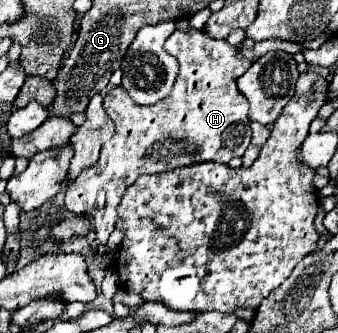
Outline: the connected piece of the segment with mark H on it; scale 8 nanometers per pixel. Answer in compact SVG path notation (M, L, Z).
M187 28L187 30L175 30L167 42L165 50L179 60L179 74L175 78L175 86L167 98L157 102L155 106L139 106L131 102L131 96L123 90L123 86L115 86L107 92L103 98L103 108L107 116L115 124L115 134L109 138L103 148L99 162L79 174L79 178L67 188L65 192L65 208L75 212L75 214L89 214L95 226L97 240L101 242L97 252L101 256L107 256L107 266L113 266L111 254L105 250L107 240L111 232L115 230L117 222L117 206L125 194L125 190L143 174L159 174L159 172L169 172L187 164L197 164L197 162L219 162L227 164L235 156L243 156L249 142L251 142L251 120L247 116L249 102L247 98L237 90L237 78L251 68L251 60L241 56L237 48L227 44L227 40L213 40L207 38L205 32Z

